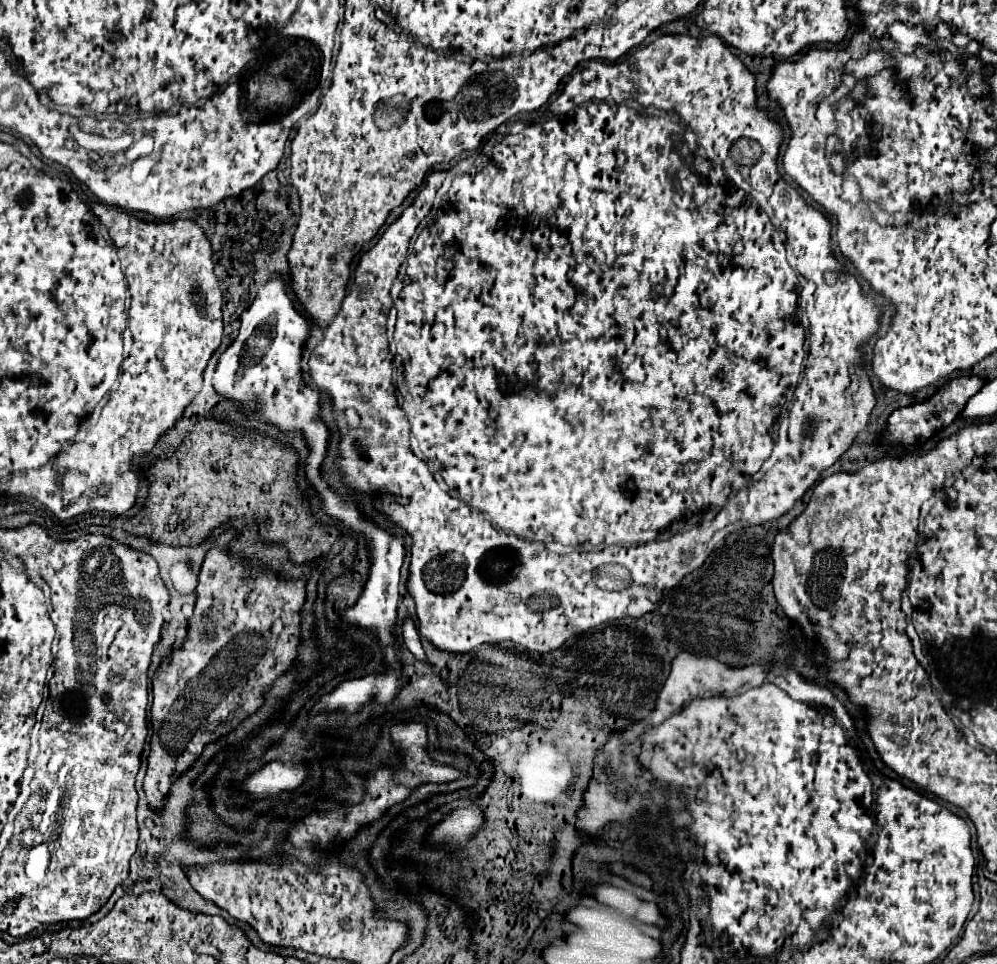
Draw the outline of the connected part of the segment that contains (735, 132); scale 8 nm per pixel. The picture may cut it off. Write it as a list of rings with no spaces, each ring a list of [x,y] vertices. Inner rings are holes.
[[[663,35],[663,37],[659,37],[659,39],[657,39],[657,41],[653,41],[653,43],[649,43],[649,45],[647,45],[647,47],[639,47],[639,49],[635,49],[635,51],[631,51],[631,53],[629,53],[629,55],[625,55],[625,57],[623,57],[623,59],[621,59],[621,61],[615,61],[615,62],[612,62],[612,63],[608,63],[608,62],[602,62],[602,61],[598,61],[598,62],[596,62],[596,63],[594,63],[594,64],[593,64],[593,65],[594,65],[594,66],[595,66],[595,67],[594,67],[594,68],[595,68],[595,73],[599,73],[599,75],[595,75],[595,80],[594,80],[594,81],[589,81],[589,83],[585,83],[585,81],[583,81],[583,77],[581,77],[581,73],[577,73],[577,75],[573,75],[573,77],[571,77],[571,79],[569,79],[569,81],[567,81],[567,83],[565,83],[565,89],[563,89],[563,93],[561,93],[561,95],[559,95],[559,97],[557,97],[557,99],[555,99],[555,101],[553,101],[553,103],[551,103],[551,105],[549,105],[549,107],[551,107],[551,111],[553,111],[553,109],[557,109],[557,107],[559,107],[559,109],[561,109],[561,111],[559,111],[559,113],[557,113],[557,115],[555,115],[555,117],[557,117],[557,119],[555,119],[555,117],[551,117],[551,121],[549,121],[549,109],[547,109],[547,111],[545,111],[545,113],[543,113],[543,117],[541,117],[541,119],[539,119],[539,121],[537,121],[537,123],[529,123],[529,125],[525,125],[525,123],[517,123],[517,125],[511,125],[511,127],[509,127],[509,129],[507,129],[507,133],[503,133],[503,135],[499,135],[499,137],[495,137],[495,141],[491,141],[491,139],[489,139],[489,141],[487,141],[487,143],[485,143],[485,145],[483,145],[483,147],[481,147],[481,149],[479,149],[479,151],[477,151],[477,153],[473,153],[473,155],[471,155],[471,167],[469,167],[469,169],[467,169],[467,171],[461,171],[461,173],[459,173],[459,175],[455,175],[455,177],[453,177],[453,181],[451,181],[451,187],[449,187],[449,191],[447,191],[447,195],[445,195],[445,197],[443,197],[443,201],[441,201],[441,209],[439,209],[439,211],[437,211],[437,215],[435,215],[435,219],[433,219],[433,221],[431,221],[431,223],[429,223],[429,225],[427,225],[427,227],[425,227],[425,229],[423,229],[423,231],[421,231],[421,233],[419,233],[419,237],[417,237],[417,241],[415,241],[415,245],[413,245],[413,251],[411,251],[411,253],[409,253],[409,265],[407,265],[407,279],[405,279],[405,283],[403,283],[403,289],[401,289],[401,295],[399,295],[399,299],[397,299],[397,301],[395,301],[395,309],[397,309],[397,325],[395,325],[395,345],[397,345],[397,355],[395,355],[395,359],[393,359],[393,355],[391,355],[391,353],[389,353],[389,343],[387,343],[387,333],[385,333],[385,325],[387,325],[387,317],[389,317],[389,311],[391,311],[391,307],[393,307],[393,299],[391,299],[391,295],[389,295],[389,291],[391,291],[391,287],[393,287],[393,281],[395,281],[395,279],[397,279],[397,273],[399,273],[399,267],[401,267],[401,263],[403,263],[403,261],[405,261],[405,257],[407,257],[407,247],[409,247],[409,241],[411,241],[411,237],[413,237],[413,233],[415,233],[415,229],[417,229],[417,225],[419,225],[419,223],[421,223],[421,221],[423,221],[423,219],[425,219],[425,217],[427,217],[427,215],[429,215],[429,213],[430,213],[430,212],[431,212],[431,209],[432,209],[432,207],[433,207],[433,201],[434,201],[434,199],[435,199],[435,196],[436,196],[436,192],[437,192],[437,190],[438,190],[438,189],[439,189],[439,188],[440,188],[440,186],[441,186],[441,185],[442,185],[442,183],[443,183],[443,181],[444,181],[444,180],[445,180],[445,179],[446,179],[446,177],[447,177],[447,171],[444,171],[444,170],[436,170],[436,171],[435,171],[435,172],[431,172],[431,173],[430,173],[430,174],[429,174],[429,175],[428,175],[428,176],[427,176],[427,178],[426,178],[426,181],[425,181],[425,184],[424,184],[424,185],[423,185],[423,187],[422,187],[422,189],[421,189],[421,191],[419,191],[419,195],[417,195],[417,199],[415,199],[415,201],[413,201],[413,205],[411,205],[411,207],[407,207],[407,209],[405,209],[405,211],[403,211],[403,213],[401,213],[401,217],[399,217],[399,219],[397,219],[397,221],[393,221],[393,223],[391,223],[391,225],[389,225],[389,229],[387,229],[387,231],[385,231],[385,233],[383,233],[383,235],[381,235],[381,239],[379,239],[379,241],[377,241],[377,243],[375,243],[375,245],[373,245],[373,247],[371,247],[371,249],[369,249],[369,251],[367,251],[367,253],[363,253],[363,255],[361,255],[361,261],[359,261],[359,265],[357,265],[357,269],[355,269],[355,273],[353,273],[353,283],[351,283],[351,289],[349,289],[349,293],[347,293],[347,297],[345,297],[345,299],[343,299],[343,305],[341,305],[341,309],[339,309],[339,313],[337,313],[337,317],[335,317],[335,319],[333,319],[333,321],[331,321],[331,323],[329,323],[329,327],[327,327],[327,331],[325,331],[325,337],[323,337],[323,341],[321,341],[321,343],[319,343],[319,345],[317,345],[317,347],[315,347],[315,351],[313,351],[313,353],[311,353],[311,357],[309,357],[309,371],[311,371],[311,377],[313,377],[313,381],[315,381],[315,383],[317,383],[317,387],[319,387],[319,389],[325,389],[325,391],[329,391],[329,393],[331,393],[331,397],[333,397],[333,403],[335,403],[335,417],[337,417],[337,428],[338,428],[338,430],[339,430],[339,431],[340,431],[340,432],[341,432],[341,436],[342,436],[342,440],[341,440],[341,444],[340,444],[340,448],[339,448],[339,455],[338,455],[338,459],[337,459],[337,465],[339,465],[339,469],[341,469],[341,471],[343,471],[343,481],[345,481],[345,483],[347,483],[347,485],[349,485],[349,489],[351,489],[351,491],[355,491],[355,493],[365,493],[365,489],[369,489],[369,491],[373,491],[373,495],[377,495],[377,497],[379,497],[379,499],[377,499],[377,497],[375,497],[375,505],[377,505],[377,507],[379,507],[379,511],[381,511],[381,513],[385,513],[385,515],[387,515],[387,517],[389,517],[389,519],[391,519],[391,521],[393,521],[393,523],[399,523],[399,525],[401,525],[401,527],[403,527],[403,529],[405,529],[405,531],[407,531],[407,533],[409,533],[409,535],[411,535],[411,537],[413,537],[413,547],[411,547],[411,577],[409,577],[409,583],[407,583],[407,587],[409,587],[409,593],[411,593],[411,595],[413,595],[413,599],[415,599],[415,605],[417,605],[417,617],[419,617],[419,623],[421,623],[421,625],[419,625],[419,633],[421,633],[421,635],[423,635],[423,637],[427,637],[427,639],[429,639],[429,641],[431,641],[431,643],[433,643],[433,645],[435,645],[435,647],[437,647],[437,649],[441,649],[441,651],[449,651],[449,653],[463,653],[463,651],[471,651],[471,649],[475,649],[475,647],[479,647],[479,645],[483,645],[483,643],[501,643],[501,641],[513,641],[513,643],[517,643],[517,645],[521,645],[521,647],[525,647],[525,649],[529,649],[529,651],[539,651],[539,653],[549,653],[549,651],[555,651],[555,649],[559,649],[559,647],[561,647],[561,645],[563,645],[563,643],[565,643],[565,641],[567,641],[567,639],[569,639],[569,637],[573,637],[573,635],[579,635],[579,633],[583,633],[583,631],[585,631],[585,629],[589,629],[589,627],[597,627],[597,625],[601,625],[601,623],[605,623],[605,621],[611,621],[611,619],[622,619],[622,618],[625,618],[625,617],[633,617],[633,618],[639,618],[639,617],[642,617],[642,616],[643,616],[643,615],[645,615],[645,613],[649,613],[649,599],[655,599],[655,597],[659,597],[659,595],[663,595],[663,591],[665,591],[665,589],[671,589],[671,587],[675,587],[675,585],[677,585],[677,583],[679,583],[679,581],[681,581],[681,579],[683,579],[683,577],[685,577],[685,575],[687,575],[687,573],[691,573],[691,571],[695,571],[695,569],[699,569],[699,567],[701,567],[701,565],[703,565],[703,563],[705,563],[705,559],[707,559],[707,557],[709,557],[709,541],[711,541],[711,537],[713,537],[713,533],[715,533],[715,531],[719,531],[719,529],[723,529],[723,527],[727,527],[727,525],[731,525],[731,523],[741,523],[741,525],[743,525],[743,527],[749,527],[749,525],[761,525],[761,523],[767,523],[767,521],[771,521],[771,519],[779,519],[779,517],[781,517],[781,515],[785,515],[785,513],[787,513],[787,511],[789,511],[789,509],[791,509],[791,507],[793,507],[793,505],[795,505],[795,501],[797,501],[797,499],[801,499],[801,497],[803,497],[803,495],[805,495],[805,491],[807,491],[807,489],[809,489],[809,487],[811,487],[811,485],[813,485],[813,483],[815,483],[815,481],[817,481],[817,477],[819,477],[819,475],[821,475],[821,473],[823,473],[823,471],[825,471],[825,469],[827,469],[827,467],[831,467],[831,465],[833,465],[833,463],[835,463],[835,461],[837,461],[837,459],[839,459],[839,457],[841,457],[841,455],[843,455],[843,453],[845,453],[845,451],[847,451],[847,449],[849,449],[849,447],[851,447],[851,443],[853,443],[853,441],[855,441],[855,437],[857,437],[857,435],[859,435],[859,433],[861,433],[861,431],[863,431],[863,429],[865,429],[865,427],[867,427],[867,425],[869,425],[869,415],[871,415],[871,409],[873,409],[873,407],[875,407],[875,393],[873,393],[873,387],[871,387],[871,381],[869,381],[869,377],[868,377],[868,375],[867,375],[867,374],[866,374],[866,373],[862,373],[862,376],[860,376],[860,379],[859,379],[859,391],[857,391],[857,393],[849,393],[849,391],[847,391],[847,389],[849,389],[849,385],[851,385],[851,381],[849,381],[849,363],[855,363],[855,361],[857,361],[857,359],[861,359],[861,351],[859,351],[859,349],[861,349],[861,345],[863,345],[863,343],[867,343],[867,341],[869,341],[869,337],[871,337],[871,335],[873,335],[873,333],[875,333],[875,331],[877,331],[877,329],[879,329],[879,317],[881,317],[881,307],[877,307],[877,305],[875,305],[875,303],[873,303],[873,301],[869,301],[869,299],[865,299],[865,297],[863,297],[863,291],[861,291],[861,285],[859,285],[859,283],[853,283],[853,285],[851,285],[851,283],[837,283],[837,277],[839,277],[839,275],[841,275],[841,273],[843,273],[843,263],[841,263],[841,261],[839,261],[839,259],[837,259],[837,257],[835,257],[835,255],[833,255],[833,249],[831,249],[831,221],[829,221],[829,219],[827,219],[827,217],[825,217],[825,215],[823,215],[823,213],[821,213],[821,211],[819,211],[819,209],[815,209],[815,207],[811,207],[811,205],[807,205],[807,203],[805,203],[805,201],[803,201],[803,197],[801,197],[801,195],[799,195],[799,193],[797,193],[797,191],[795,191],[795,189],[793,189],[793,187],[791,187],[791,185],[789,185],[789,183],[787,183],[787,181],[783,181],[783,177],[781,177],[781,175],[779,175],[779,169],[777,169],[777,155],[779,155],[779,147],[781,147],[781,141],[783,141],[783,129],[781,129],[781,125],[779,125],[779,119],[777,119],[777,115],[775,115],[775,113],[771,113],[771,111],[767,111],[767,109],[761,109],[761,107],[759,107],[759,105],[757,105],[757,95],[755,95],[755,77],[753,77],[753,75],[751,75],[751,73],[749,73],[749,69],[747,69],[747,67],[745,67],[745,65],[743,65],[743,61],[741,61],[741,59],[737,59],[737,57],[735,57],[735,55],[733,55],[733,53],[731,53],[731,51],[729,51],[729,47],[727,47],[727,45],[725,45],[725,43],[723,43],[723,41],[721,41],[721,39],[717,39],[717,37],[713,37],[713,35],[709,35],[709,37],[701,37],[701,39],[699,39],[699,37],[693,37],[693,35]],[[713,147],[715,147],[715,149],[725,149],[725,155],[729,155],[729,157],[731,157],[731,161],[733,161],[733,164],[730,164],[730,165],[727,165],[727,167],[726,167],[726,171],[725,171],[725,163],[723,163],[723,161],[721,161],[721,159],[719,159],[719,157],[717,157],[717,153],[715,153],[715,149],[713,149]],[[771,215],[773,215],[773,221],[775,221],[775,223],[777,223],[777,227],[779,227],[779,229],[781,229],[781,231],[783,231],[783,233],[785,233],[785,245],[783,245],[783,241],[781,241],[781,237],[779,237],[779,231],[777,231],[777,229],[775,229],[775,227],[773,227],[773,223],[771,223],[771,221],[769,221],[769,218],[770,218],[770,216],[771,216]],[[808,339],[809,339],[809,353],[807,353],[807,365],[805,365],[805,367],[803,367],[803,381],[801,381],[801,383],[799,383],[799,387],[797,387],[797,389],[795,389],[795,397],[793,397],[793,405],[791,405],[791,411],[789,411],[789,439],[788,439],[788,434],[787,434],[787,430],[788,430],[788,423],[786,423],[786,422],[785,422],[785,423],[782,423],[782,424],[781,424],[781,426],[780,426],[780,429],[779,429],[779,432],[778,432],[778,434],[779,434],[779,435],[778,435],[778,440],[777,440],[777,425],[779,425],[779,415],[781,415],[781,409],[783,409],[783,405],[785,405],[785,401],[787,401],[787,391],[789,391],[789,389],[793,389],[793,387],[795,387],[795,385],[797,385],[797,379],[799,379],[799,373],[801,373],[801,363],[803,363],[803,361],[804,361],[804,359],[805,359],[805,351],[804,351],[804,348],[803,348],[803,346],[804,346],[804,343],[805,343],[805,341],[806,341],[806,340],[808,340]],[[425,383],[427,383],[427,385],[429,385],[429,383],[431,383],[431,385],[433,385],[433,387],[435,387],[435,393],[429,393],[429,389],[425,389]],[[487,409],[489,409],[489,411],[493,411],[493,423],[491,423],[491,419],[489,419],[489,415],[487,415]],[[715,507],[721,507],[721,509],[717,509],[717,513],[715,513],[715,517],[713,517],[713,519],[703,519],[703,517],[705,517],[705,515],[707,515],[707,511],[711,511],[711,509],[715,509]],[[455,521],[465,521],[465,525],[459,525],[459,527],[461,527],[461,529],[459,529],[459,531],[455,531],[455,527],[457,527],[457,525],[455,525]]]

